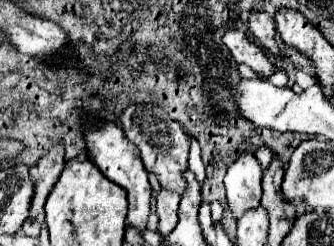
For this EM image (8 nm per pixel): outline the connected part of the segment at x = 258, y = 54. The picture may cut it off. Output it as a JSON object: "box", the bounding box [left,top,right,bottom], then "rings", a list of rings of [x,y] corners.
{"box":[221,28,279,80],"rings":[[[227,28],[221,36],[221,42],[227,46],[227,50],[231,52],[231,56],[235,58],[235,62],[239,64],[247,64],[253,72],[257,72],[263,80],[267,80],[271,74],[275,74],[279,68],[269,60],[269,56],[265,54],[263,48],[259,48],[255,42],[251,42],[245,32],[241,32],[239,28]]]}

